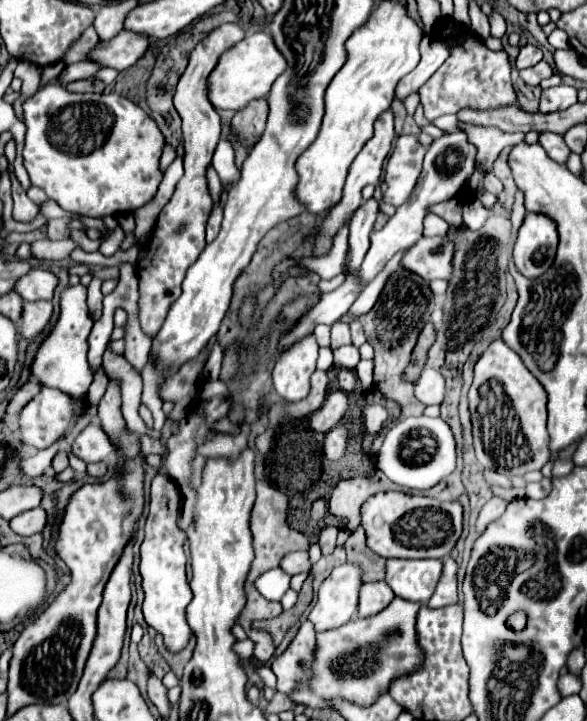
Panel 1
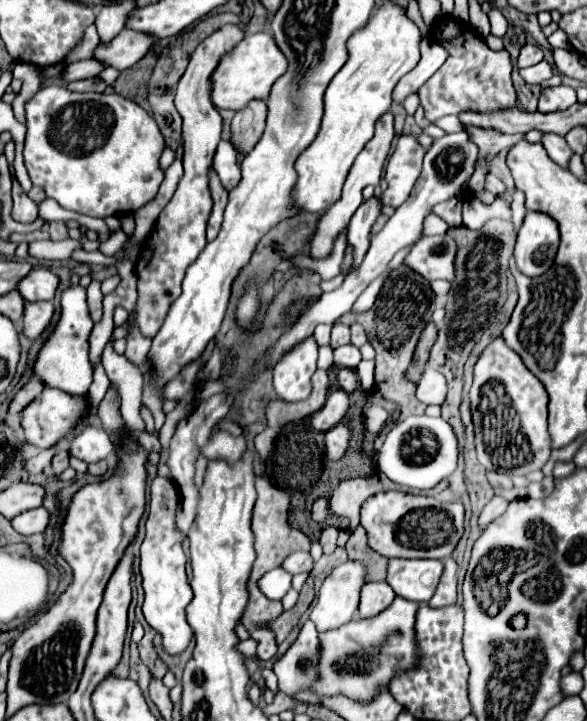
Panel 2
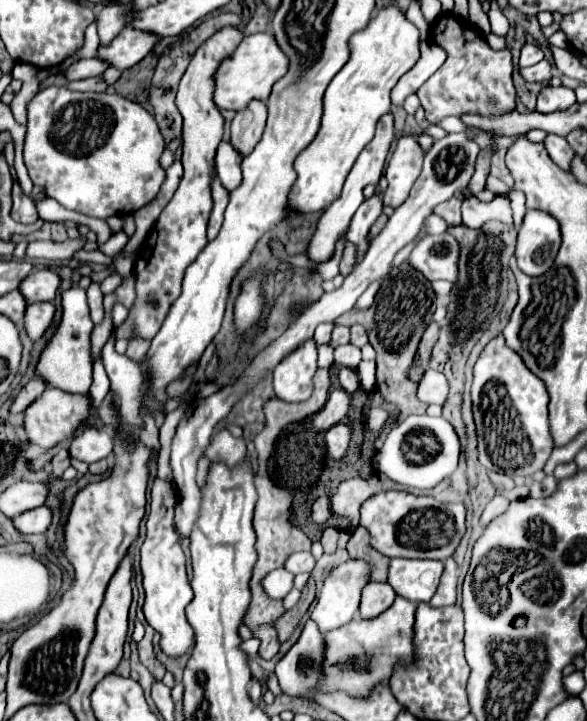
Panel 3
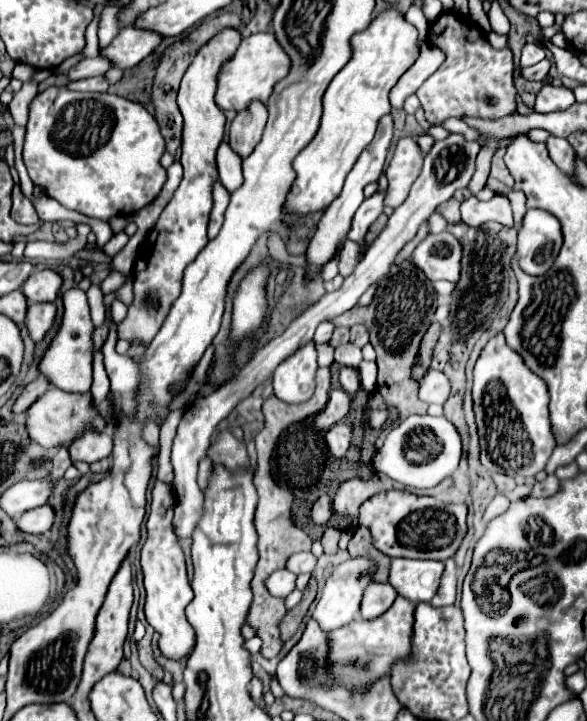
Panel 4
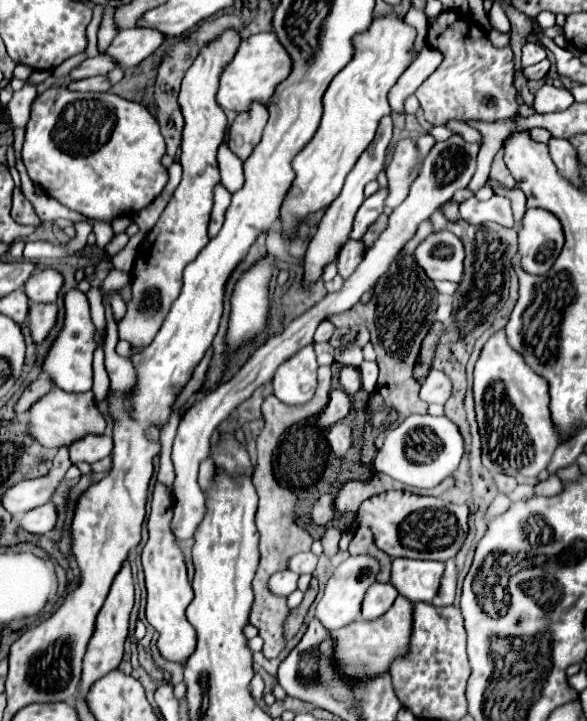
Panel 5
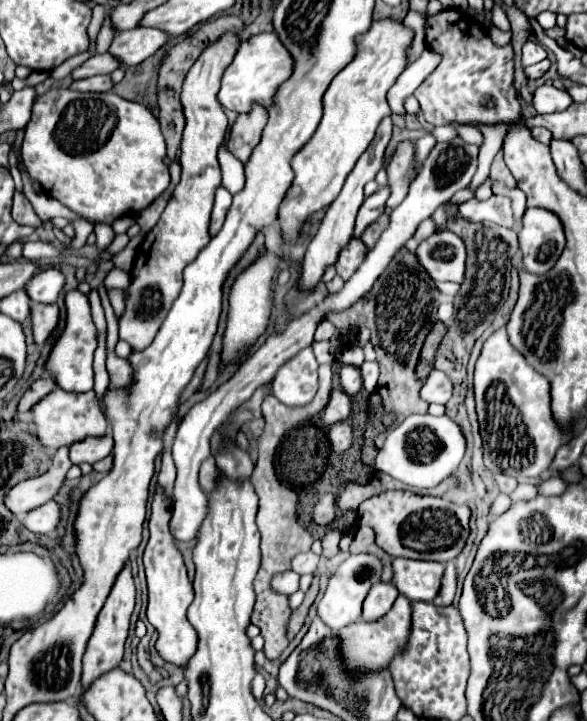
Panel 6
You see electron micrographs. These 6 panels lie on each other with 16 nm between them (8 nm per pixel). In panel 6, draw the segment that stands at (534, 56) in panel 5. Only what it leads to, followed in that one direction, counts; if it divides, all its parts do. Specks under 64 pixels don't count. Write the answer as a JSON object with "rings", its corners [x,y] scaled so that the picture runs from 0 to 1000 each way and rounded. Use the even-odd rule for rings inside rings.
{"rings":[[[899,55],[899,58],[893,61],[893,67],[889,67],[889,92],[893,92],[893,94],[896,94],[896,92],[906,92],[906,89],[927,83],[927,80],[930,80],[930,69],[927,69],[917,58]]]}

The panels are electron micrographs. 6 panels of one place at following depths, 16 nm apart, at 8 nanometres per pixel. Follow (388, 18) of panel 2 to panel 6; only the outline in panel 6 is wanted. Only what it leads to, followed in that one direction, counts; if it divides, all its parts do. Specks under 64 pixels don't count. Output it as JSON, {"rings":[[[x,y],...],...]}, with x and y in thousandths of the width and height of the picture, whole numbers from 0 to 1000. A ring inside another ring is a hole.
{"rings":[[[644,28],[630,44],[613,50],[610,72],[552,130],[552,161],[535,189],[501,214],[501,250],[474,291],[474,311],[484,338],[497,341],[514,325],[525,300],[562,286],[579,269],[589,244],[600,239],[613,214],[627,205],[651,164],[668,153],[658,141],[658,128],[692,94],[692,67],[702,58],[702,42],[671,28]]]}

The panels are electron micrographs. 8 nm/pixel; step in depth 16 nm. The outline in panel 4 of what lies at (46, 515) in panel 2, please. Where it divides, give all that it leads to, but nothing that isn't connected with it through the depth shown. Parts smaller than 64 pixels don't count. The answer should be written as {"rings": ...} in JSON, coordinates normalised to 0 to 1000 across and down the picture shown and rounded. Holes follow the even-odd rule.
{"rings":[[[75,699],[75,702],[65,702],[65,705],[44,710],[37,718],[27,721],[27,727],[34,735],[41,735],[48,741],[78,741],[92,730],[92,718],[95,718],[92,702]]]}

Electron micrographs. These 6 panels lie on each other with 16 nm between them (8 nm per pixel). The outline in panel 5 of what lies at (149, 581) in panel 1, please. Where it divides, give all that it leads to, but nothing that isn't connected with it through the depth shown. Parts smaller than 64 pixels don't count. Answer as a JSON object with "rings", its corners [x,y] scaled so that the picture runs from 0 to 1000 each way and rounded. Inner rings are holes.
{"rings":[[[266,671],[259,710],[256,710],[256,721],[252,721],[256,746],[242,766],[242,785],[245,785],[249,818],[252,818],[249,857],[273,879],[266,896],[269,896],[269,904],[276,907],[276,913],[300,918],[300,921],[317,921],[320,913],[327,910],[327,902],[334,902],[334,877],[320,865],[320,857],[317,857],[317,843],[330,829],[330,818],[317,799],[313,771],[310,771],[310,766],[300,755],[300,746],[290,735],[290,721],[293,721],[293,693],[279,685],[279,677],[273,671]]]}

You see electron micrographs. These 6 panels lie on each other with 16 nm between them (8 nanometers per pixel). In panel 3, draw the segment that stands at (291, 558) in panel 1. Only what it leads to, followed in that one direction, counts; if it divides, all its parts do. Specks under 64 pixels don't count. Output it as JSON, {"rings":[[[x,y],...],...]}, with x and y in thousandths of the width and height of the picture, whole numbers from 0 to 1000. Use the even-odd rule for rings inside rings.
{"rings":[[[504,766],[504,768],[497,768],[497,771],[487,777],[487,782],[484,782],[484,788],[494,791],[497,796],[532,793],[535,785],[538,785],[538,777],[535,777],[535,771],[532,771],[528,766]]]}

